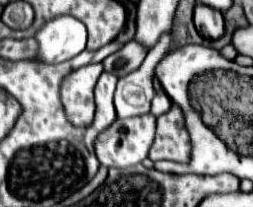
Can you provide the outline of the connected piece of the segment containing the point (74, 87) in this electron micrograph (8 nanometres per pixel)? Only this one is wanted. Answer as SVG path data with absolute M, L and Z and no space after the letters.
M102 63L80 67L66 75L60 83L60 99L68 121L72 125L84 127L94 119L94 85L102 73Z

